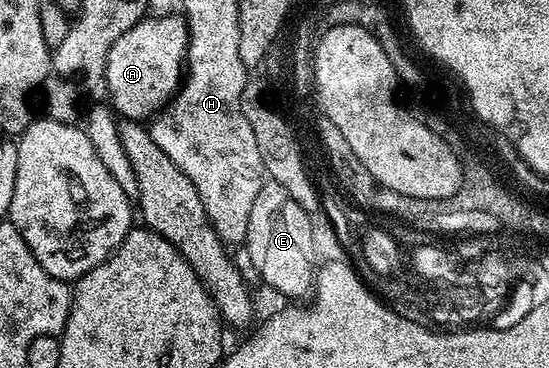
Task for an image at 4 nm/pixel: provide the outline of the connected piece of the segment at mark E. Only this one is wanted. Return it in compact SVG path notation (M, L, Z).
M265 180L256 195L255 204L249 213L248 233L244 240L246 255L258 275L274 291L287 295L287 300L298 301L301 295L311 294L316 262L314 263L314 233L311 214L290 195L278 182Z

